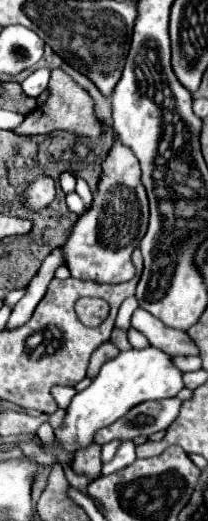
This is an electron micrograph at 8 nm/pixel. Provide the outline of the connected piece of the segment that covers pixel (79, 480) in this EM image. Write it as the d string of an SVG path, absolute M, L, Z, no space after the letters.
M69 467L69 469L63 469L63 473L65 473L65 477L67 477L69 485L79 487L83 493L87 493L87 491L85 491L85 489L87 489L87 475L77 475L71 467Z

